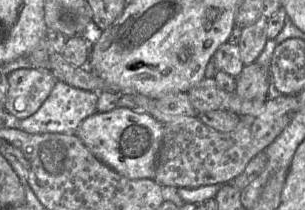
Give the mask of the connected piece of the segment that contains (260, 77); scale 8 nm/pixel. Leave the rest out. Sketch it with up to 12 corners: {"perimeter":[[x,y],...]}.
{"perimeter":[[244,65],[236,94],[245,100],[268,97],[269,67]]}

